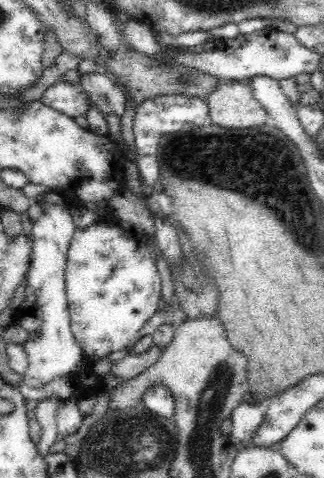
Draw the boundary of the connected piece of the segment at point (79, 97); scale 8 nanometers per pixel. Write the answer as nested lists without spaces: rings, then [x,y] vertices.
[[[59,81],[46,89],[40,98],[40,103],[74,119],[75,116],[85,116],[88,96],[78,84]]]

